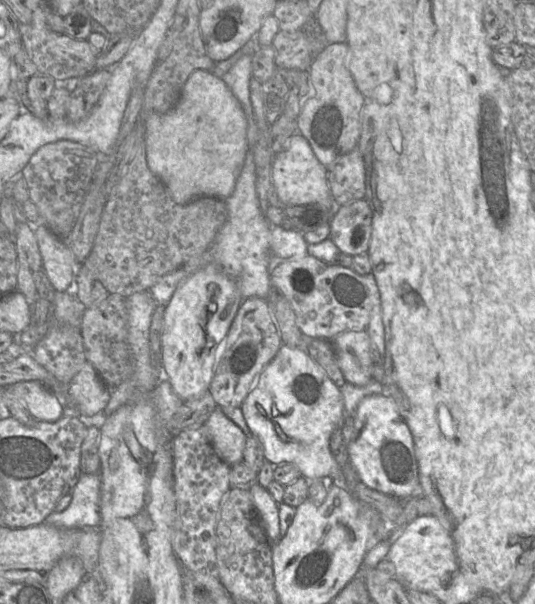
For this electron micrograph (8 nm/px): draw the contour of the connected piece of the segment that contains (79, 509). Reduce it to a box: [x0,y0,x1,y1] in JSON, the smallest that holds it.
[44,473,100,529]

